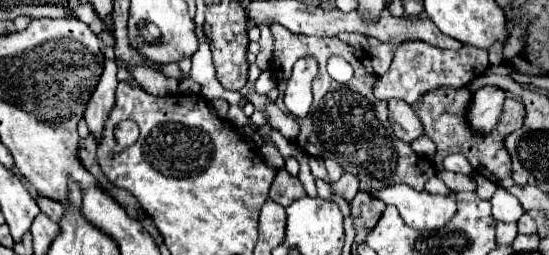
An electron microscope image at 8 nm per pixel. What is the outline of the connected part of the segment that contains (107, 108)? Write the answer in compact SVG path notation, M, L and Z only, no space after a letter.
M105 61L105 71L85 109L87 127L89 127L91 135L95 135L97 141L103 139L107 115L111 113L111 109L115 105L115 89L117 89L117 63Z

